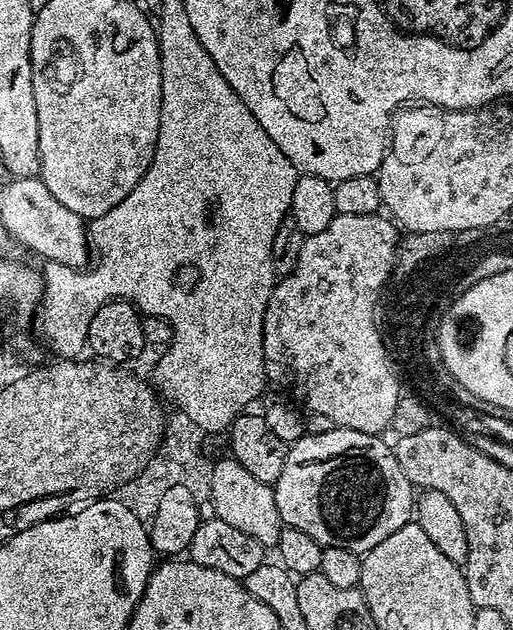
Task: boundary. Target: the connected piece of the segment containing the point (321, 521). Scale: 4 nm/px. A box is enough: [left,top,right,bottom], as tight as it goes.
[272,426,415,553]

